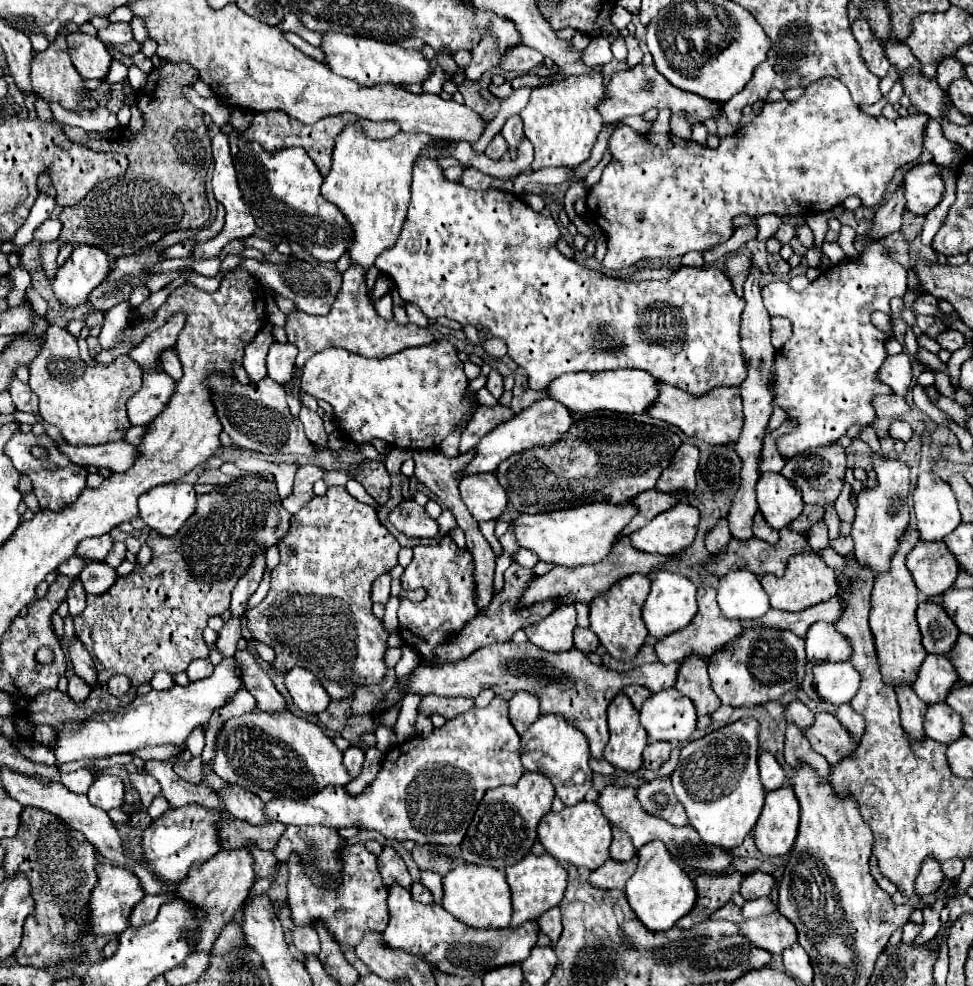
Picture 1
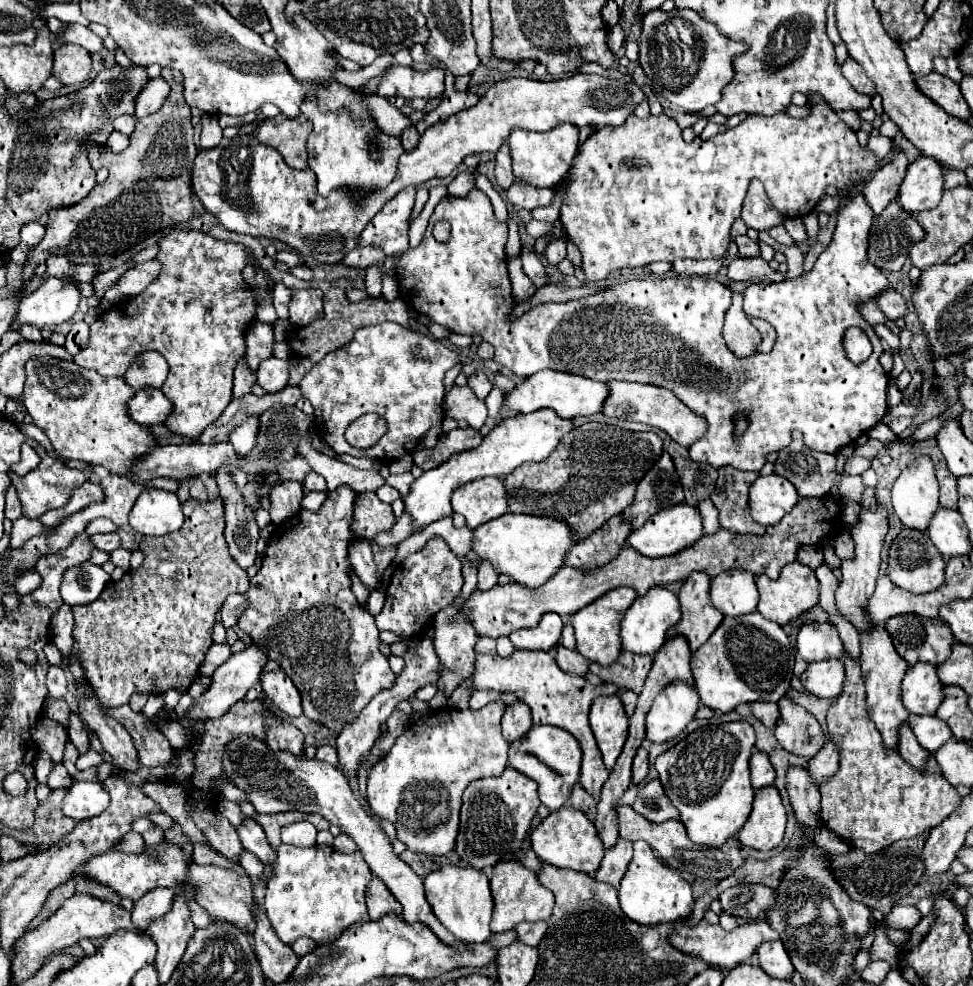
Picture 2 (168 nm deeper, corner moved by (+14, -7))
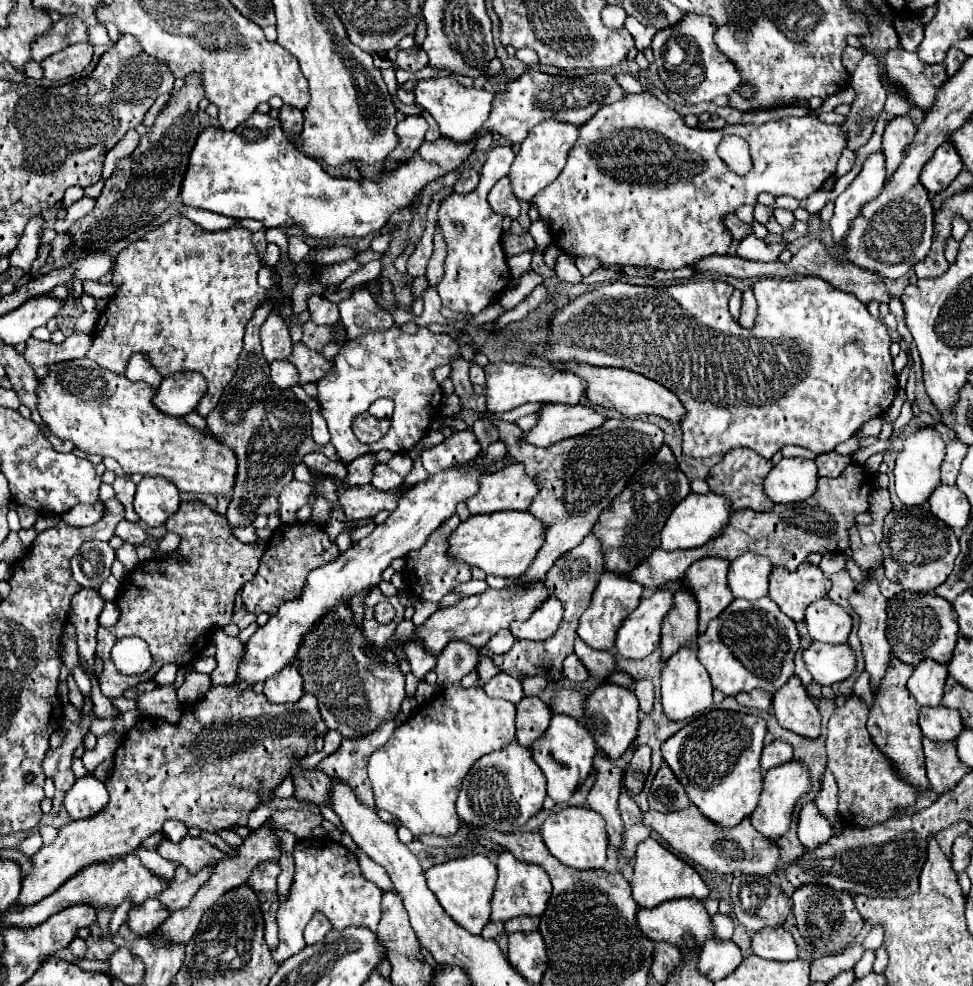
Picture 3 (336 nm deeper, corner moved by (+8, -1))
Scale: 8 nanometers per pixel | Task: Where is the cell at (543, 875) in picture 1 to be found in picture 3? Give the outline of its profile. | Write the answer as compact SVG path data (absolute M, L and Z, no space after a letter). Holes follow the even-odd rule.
M502 852L498 856L498 882L492 896L492 922L506 922L516 916L542 916L546 902L552 894L552 884L548 874L540 866L532 866L514 858L512 852Z

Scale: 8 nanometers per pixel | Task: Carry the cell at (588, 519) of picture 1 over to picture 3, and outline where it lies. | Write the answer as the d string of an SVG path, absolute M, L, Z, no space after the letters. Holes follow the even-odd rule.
M496 512L470 516L468 522L462 522L452 534L450 556L458 558L470 566L482 568L486 574L494 574L500 578L520 578L544 546L548 526L534 518L530 512Z

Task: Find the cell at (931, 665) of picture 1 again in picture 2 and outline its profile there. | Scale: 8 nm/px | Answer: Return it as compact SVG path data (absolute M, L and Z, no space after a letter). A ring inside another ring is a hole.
M914 664L908 668L902 680L902 702L912 714L936 714L938 704L944 700L944 686L938 680L936 668L930 664Z

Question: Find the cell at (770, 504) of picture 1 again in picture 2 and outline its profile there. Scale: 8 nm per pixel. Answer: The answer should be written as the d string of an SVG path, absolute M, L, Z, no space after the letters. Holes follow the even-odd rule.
M770 474L758 476L750 486L750 514L756 522L770 526L788 514L800 500L790 480Z

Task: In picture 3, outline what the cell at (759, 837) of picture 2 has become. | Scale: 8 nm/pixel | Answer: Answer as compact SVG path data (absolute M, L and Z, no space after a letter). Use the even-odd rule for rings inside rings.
M788 762L784 766L772 768L764 774L764 788L760 794L760 802L756 806L756 810L750 816L752 826L764 834L770 840L778 840L780 836L784 836L788 832L788 826L792 822L792 810L794 804L804 796L804 792L810 790L810 780L808 780L808 770L800 764L800 762Z

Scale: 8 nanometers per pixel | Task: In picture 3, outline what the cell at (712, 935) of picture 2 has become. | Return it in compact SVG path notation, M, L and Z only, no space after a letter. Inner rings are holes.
M678 898L678 900L668 900L652 910L640 910L640 914L636 916L640 922L640 928L644 930L644 934L648 938L652 938L654 942L670 942L674 944L680 952L686 952L688 946L684 942L684 936L690 934L694 940L694 950L700 950L704 946L706 940L716 938L712 932L712 918L708 916L706 908L702 906L700 900L696 898Z

